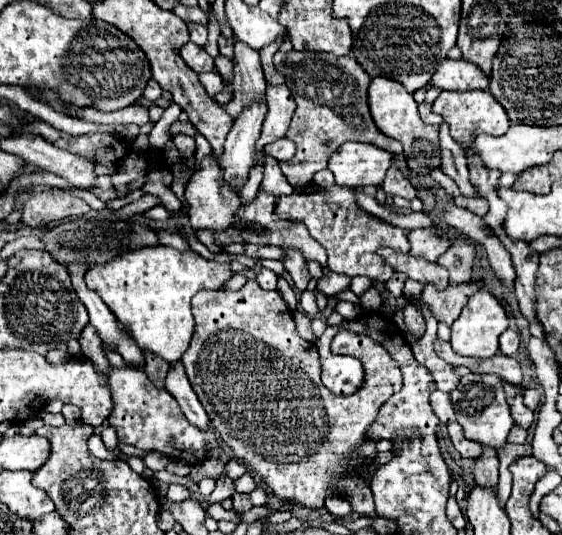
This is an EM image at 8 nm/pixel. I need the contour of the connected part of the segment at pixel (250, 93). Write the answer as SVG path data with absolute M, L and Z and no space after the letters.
M234 37L234 97L230 103L222 105L226 113L236 119L250 103L266 103L266 81L260 65L260 53L246 47Z

